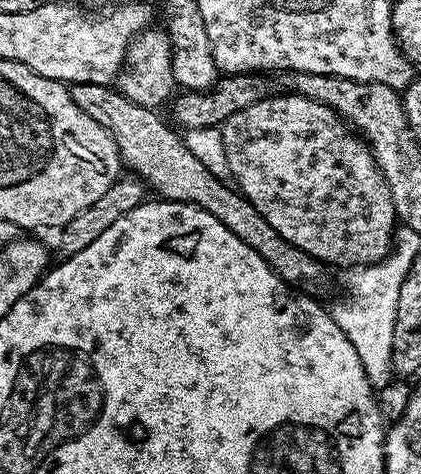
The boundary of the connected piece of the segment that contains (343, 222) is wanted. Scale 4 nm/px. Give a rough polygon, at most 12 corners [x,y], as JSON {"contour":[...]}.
{"contour":[[270,95],[220,126],[236,188],[326,266],[398,219],[333,109]]}

